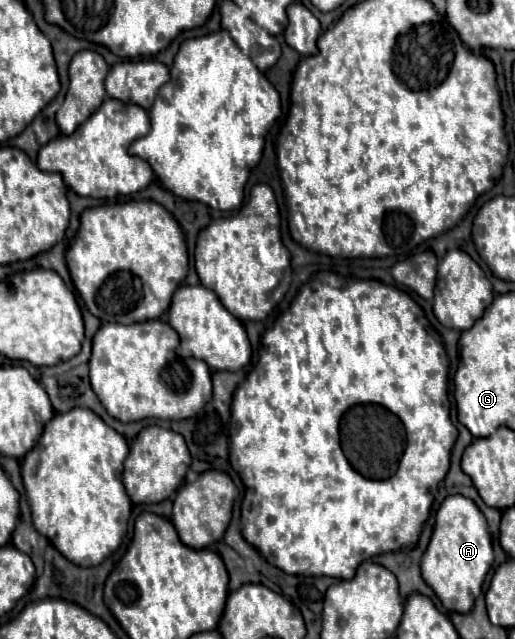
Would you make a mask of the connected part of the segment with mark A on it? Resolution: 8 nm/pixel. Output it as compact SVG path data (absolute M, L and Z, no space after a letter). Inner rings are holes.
M463 496L445 498L435 516L435 530L429 548L421 560L421 576L433 588L443 608L449 612L467 614L473 608L475 598L481 594L481 586L491 564L493 548L485 516L469 498Z

